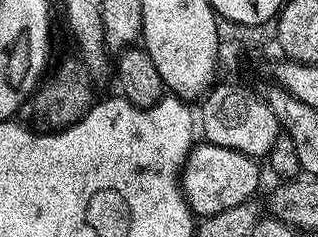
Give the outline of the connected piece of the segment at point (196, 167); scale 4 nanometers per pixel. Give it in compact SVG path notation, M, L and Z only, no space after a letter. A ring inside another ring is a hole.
M208 143L194 144L181 172L185 201L201 219L227 211L227 207L239 207L239 203L250 200L261 185L261 169L257 165L260 165L258 158L248 157L239 151Z

